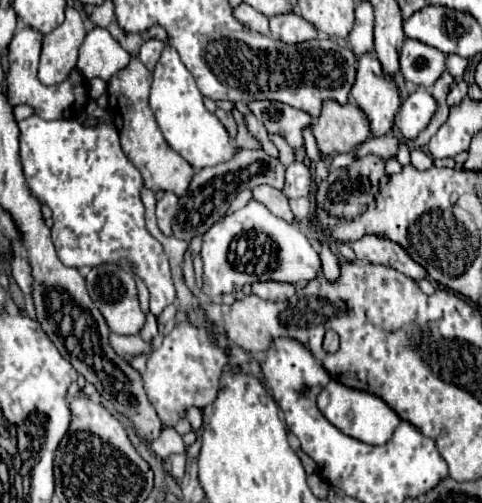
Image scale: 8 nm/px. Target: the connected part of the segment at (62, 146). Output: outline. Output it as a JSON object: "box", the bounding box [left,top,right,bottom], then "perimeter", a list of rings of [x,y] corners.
{"box":[18,115,176,317],"perimeter":[[[32,115],[18,123],[20,127],[20,157],[28,187],[34,197],[52,209],[52,241],[58,257],[68,267],[118,263],[122,267],[136,267],[136,273],[144,279],[150,291],[150,311],[158,317],[162,309],[176,301],[176,291],[170,275],[168,257],[162,245],[144,227],[144,205],[140,191],[144,187],[142,175],[136,165],[124,155],[118,131],[110,121],[100,121],[98,125],[80,125],[76,119],[54,119],[46,121]]]}

